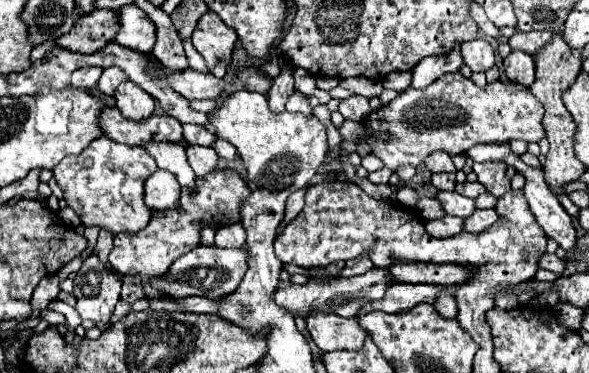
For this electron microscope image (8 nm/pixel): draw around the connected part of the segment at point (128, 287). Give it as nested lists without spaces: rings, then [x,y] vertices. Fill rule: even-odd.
[[[123,277],[123,291],[121,291],[121,301],[127,301],[127,303],[135,303],[135,301],[141,301],[145,299],[145,293],[143,293],[143,287],[141,287],[141,281],[137,277]]]

